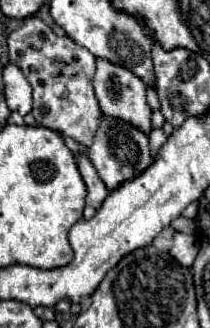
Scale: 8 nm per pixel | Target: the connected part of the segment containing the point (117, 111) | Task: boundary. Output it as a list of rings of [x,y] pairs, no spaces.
[[[96,58],[96,74],[94,74],[94,92],[96,98],[100,102],[100,110],[106,116],[114,116],[114,118],[122,118],[134,126],[138,126],[142,132],[150,132],[150,116],[152,110],[146,102],[146,84],[130,70],[126,70],[124,66],[112,64],[104,58]]]

